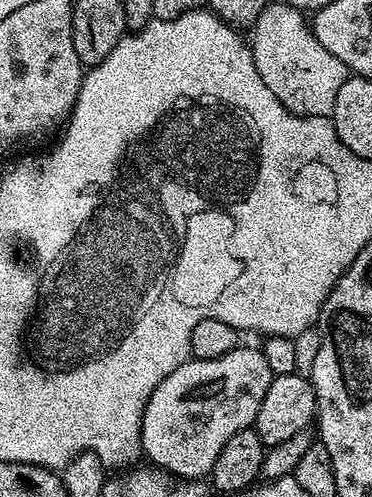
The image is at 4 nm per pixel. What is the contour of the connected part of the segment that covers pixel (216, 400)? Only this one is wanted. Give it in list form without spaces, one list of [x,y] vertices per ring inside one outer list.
[[[235,348],[219,359],[184,361],[172,377],[159,383],[141,420],[141,451],[150,466],[177,479],[208,478],[223,443],[256,422],[259,403],[274,375],[260,348],[245,348]]]

